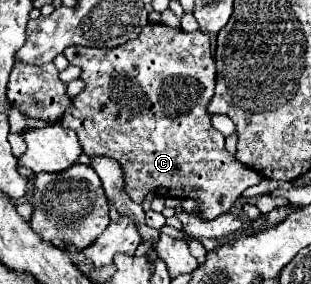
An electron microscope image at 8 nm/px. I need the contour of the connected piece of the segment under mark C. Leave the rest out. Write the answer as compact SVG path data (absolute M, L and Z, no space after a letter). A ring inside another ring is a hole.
M147 24L135 40L117 48L87 48L69 46L65 52L69 64L79 66L85 88L77 94L69 110L61 118L61 126L77 132L83 150L91 154L109 154L117 158L125 170L127 194L135 202L143 202L149 192L173 198L201 200L201 214L213 220L233 206L241 192L261 182L261 176L237 162L225 150L225 136L211 126L207 106L215 90L215 62L211 54L209 36L205 32L173 30L165 24Z

